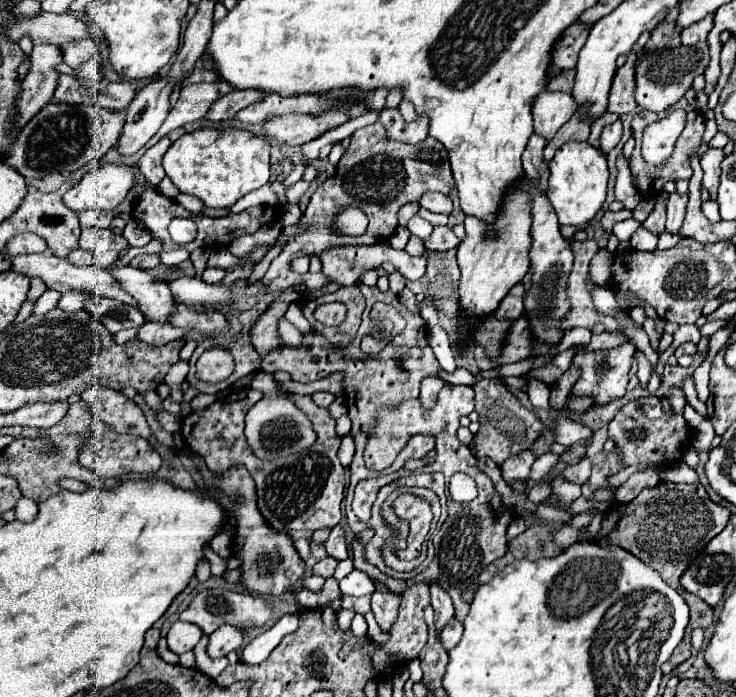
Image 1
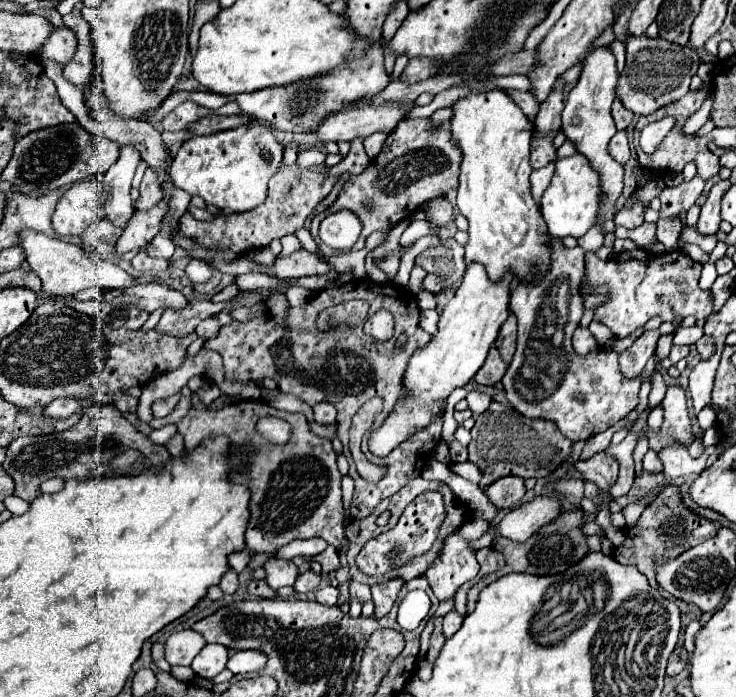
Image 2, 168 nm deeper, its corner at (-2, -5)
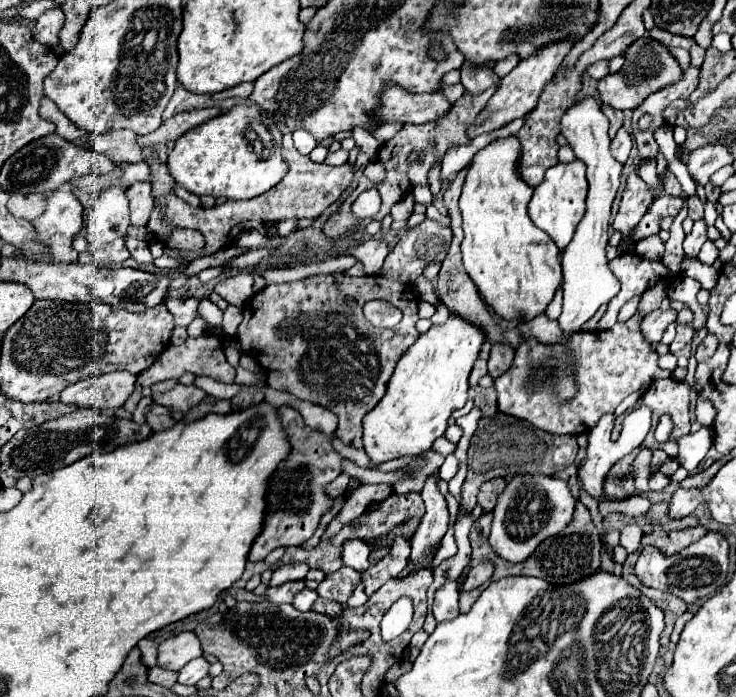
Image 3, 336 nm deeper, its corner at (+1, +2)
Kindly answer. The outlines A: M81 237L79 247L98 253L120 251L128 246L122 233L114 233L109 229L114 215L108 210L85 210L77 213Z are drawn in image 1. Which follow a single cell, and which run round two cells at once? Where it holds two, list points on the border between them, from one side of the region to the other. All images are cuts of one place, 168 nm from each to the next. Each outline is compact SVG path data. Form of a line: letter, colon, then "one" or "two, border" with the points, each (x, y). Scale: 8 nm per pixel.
A: two, border (81, 229), (92, 227), (108, 229)

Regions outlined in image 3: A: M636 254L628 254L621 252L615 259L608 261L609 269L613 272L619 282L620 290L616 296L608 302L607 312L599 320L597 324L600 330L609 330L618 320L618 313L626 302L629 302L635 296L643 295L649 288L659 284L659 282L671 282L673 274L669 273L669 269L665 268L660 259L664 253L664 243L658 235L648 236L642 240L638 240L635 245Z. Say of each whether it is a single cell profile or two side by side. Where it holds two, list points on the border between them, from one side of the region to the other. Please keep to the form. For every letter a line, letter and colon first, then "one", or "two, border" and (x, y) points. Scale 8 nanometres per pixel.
A: two, border (636, 252), (647, 259), (659, 261)

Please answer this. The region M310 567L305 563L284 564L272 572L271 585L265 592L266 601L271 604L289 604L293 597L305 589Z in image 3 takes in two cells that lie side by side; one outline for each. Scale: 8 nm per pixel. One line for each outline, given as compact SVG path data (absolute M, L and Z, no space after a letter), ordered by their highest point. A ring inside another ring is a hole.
M305 563L284 564L272 572L271 585L281 586L291 581L306 580L310 567Z
M291 581L276 587L270 585L264 595L266 601L271 604L289 604L292 603L293 597L305 588L305 581Z

